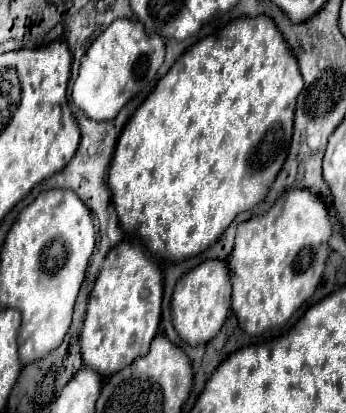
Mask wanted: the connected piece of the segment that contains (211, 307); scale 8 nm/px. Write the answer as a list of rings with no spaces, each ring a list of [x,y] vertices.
[[[206,260],[188,274],[184,274],[178,280],[172,296],[172,322],[178,336],[192,346],[210,342],[220,332],[228,316],[230,296],[232,284],[228,280],[228,266],[224,260]]]

